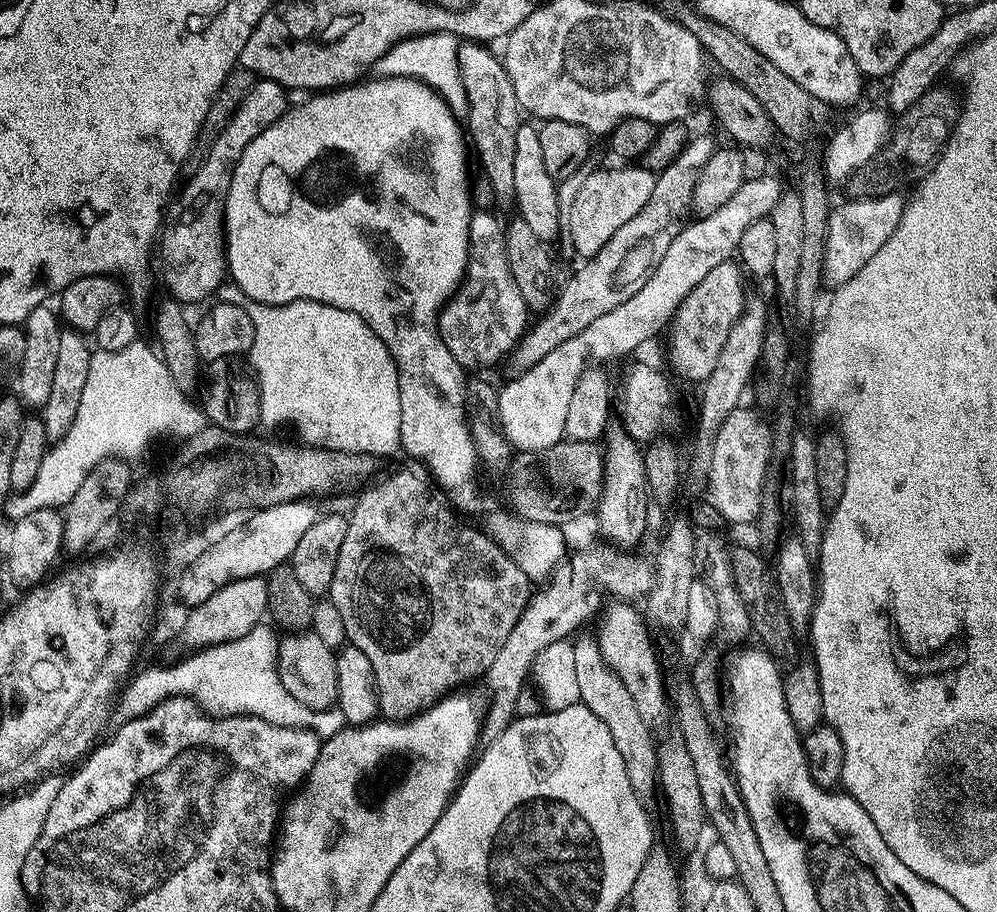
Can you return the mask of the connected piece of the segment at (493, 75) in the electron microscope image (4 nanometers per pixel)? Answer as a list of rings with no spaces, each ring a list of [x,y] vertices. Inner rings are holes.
[[[464,42],[456,49],[458,58],[458,74],[460,82],[464,87],[464,99],[466,101],[466,132],[470,137],[471,147],[474,149],[474,156],[480,159],[484,167],[484,176],[492,187],[492,192],[498,201],[511,205],[514,200],[514,138],[516,131],[522,123],[522,109],[516,100],[514,86],[504,69],[504,61],[499,55],[491,52],[491,47],[480,42]]]

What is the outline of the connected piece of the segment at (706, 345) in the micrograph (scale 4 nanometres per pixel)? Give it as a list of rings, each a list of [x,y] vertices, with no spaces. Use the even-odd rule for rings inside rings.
[[[735,259],[727,260],[722,262],[722,266],[714,266],[714,270],[710,270],[710,274],[706,274],[706,278],[702,278],[702,282],[698,282],[698,286],[694,286],[680,303],[670,324],[672,364],[688,379],[703,382],[717,365],[727,335],[744,312],[744,279],[743,267]]]

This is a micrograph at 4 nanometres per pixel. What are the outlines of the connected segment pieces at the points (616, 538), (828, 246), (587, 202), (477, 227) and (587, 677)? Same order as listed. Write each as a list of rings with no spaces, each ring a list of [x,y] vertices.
[[[612,422],[604,429],[602,451],[606,465],[604,492],[600,496],[598,517],[600,532],[605,541],[628,550],[639,542],[648,524],[648,491],[647,476],[644,473],[644,453],[641,445],[624,428],[623,423]]]
[[[899,191],[886,192],[882,196],[858,196],[847,198],[840,205],[833,207],[828,214],[828,231],[824,241],[824,268],[822,271],[822,284],[825,289],[840,288],[850,278],[886,246],[890,234],[898,228],[902,220],[905,197],[900,197]]]
[[[620,166],[620,167],[624,167],[624,168],[600,168],[597,170],[597,172],[590,173],[589,176],[586,177],[585,180],[581,182],[580,189],[578,189],[577,192],[573,194],[572,205],[570,205],[569,208],[567,205],[566,236],[568,232],[569,238],[572,239],[572,248],[574,251],[577,252],[578,255],[580,255],[580,258],[592,257],[598,254],[602,246],[604,246],[606,242],[610,241],[610,236],[614,234],[614,232],[618,230],[620,226],[625,225],[625,223],[630,220],[630,218],[634,217],[636,214],[638,214],[640,210],[642,210],[642,206],[644,206],[646,202],[649,201],[650,196],[653,193],[656,176],[654,175],[654,172],[652,170],[643,168],[641,166]]]
[[[473,211],[468,230],[468,271],[463,284],[440,311],[438,327],[446,350],[465,370],[484,370],[496,364],[520,343],[529,327],[530,309],[510,274],[504,245],[505,225],[492,212]]]
[[[595,635],[575,637],[573,648],[575,655],[575,671],[579,683],[580,701],[579,703],[598,714],[602,722],[606,722],[606,728],[610,730],[610,736],[614,738],[614,746],[618,746],[618,754],[622,754],[622,762],[626,762],[626,774],[630,774],[630,786],[634,786],[636,795],[641,800],[648,802],[650,798],[658,792],[658,743],[654,737],[653,729],[648,727],[646,722],[642,722],[642,714],[638,714],[638,706],[634,706],[634,698],[630,698],[630,690],[626,688],[626,682],[609,668],[606,658],[600,649],[600,641]]]

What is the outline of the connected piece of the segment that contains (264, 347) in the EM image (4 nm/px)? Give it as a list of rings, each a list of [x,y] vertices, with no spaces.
[[[295,300],[289,304],[254,304],[247,305],[250,314],[250,322],[254,326],[254,342],[252,348],[246,354],[246,360],[252,363],[251,375],[254,377],[257,390],[260,392],[260,421],[265,424],[293,424],[302,435],[305,436],[309,445],[318,448],[330,448],[337,452],[366,452],[371,456],[383,458],[391,452],[399,453],[400,446],[400,387],[396,384],[396,361],[392,355],[384,350],[382,338],[358,318],[350,310],[338,310],[338,306],[326,306],[322,302],[313,300]]]

